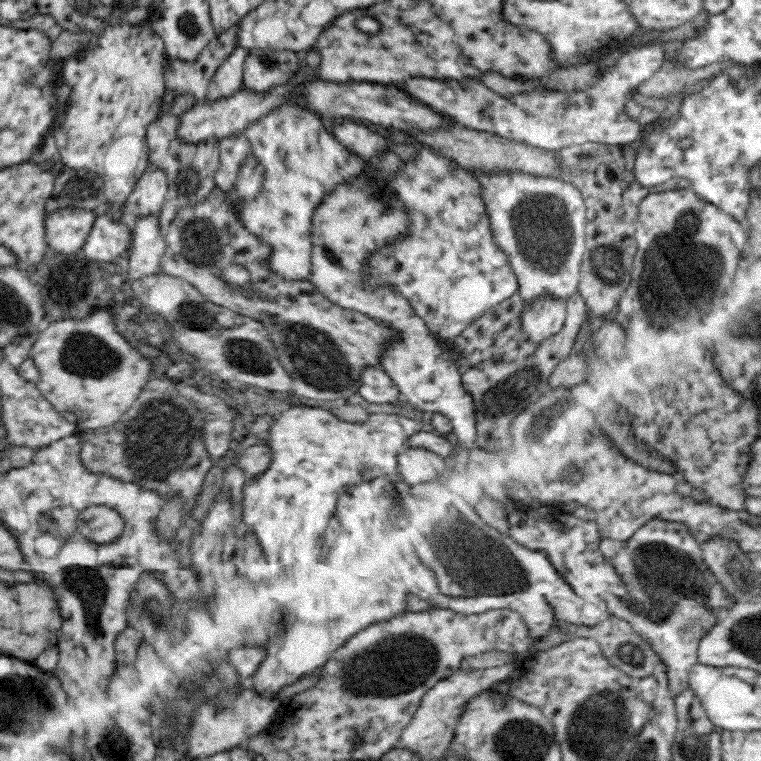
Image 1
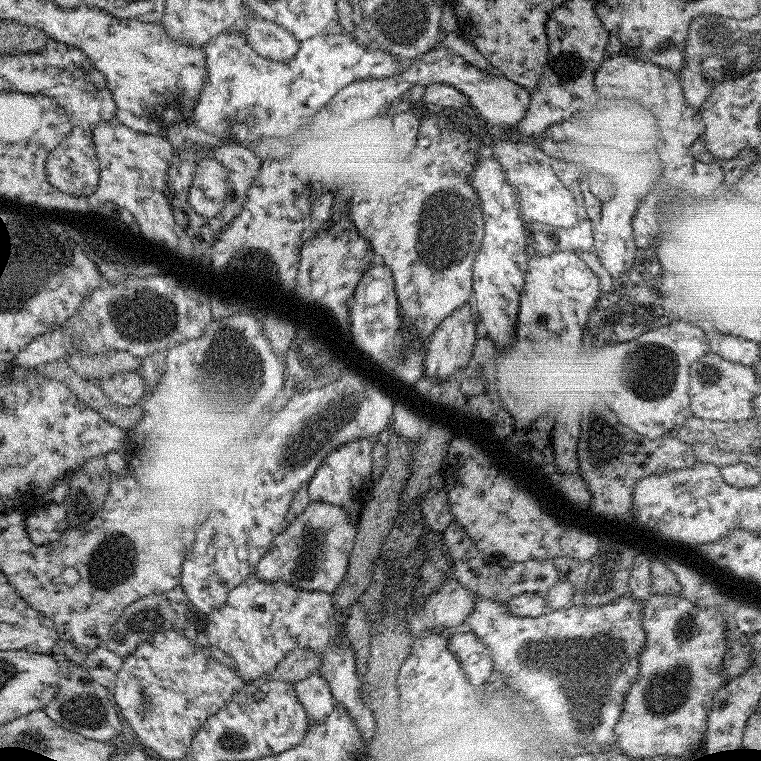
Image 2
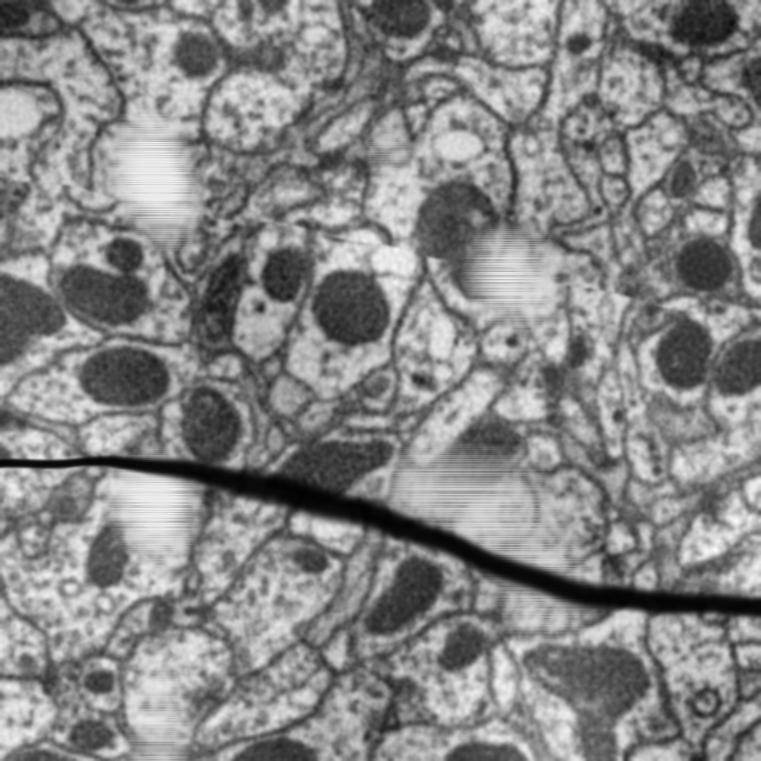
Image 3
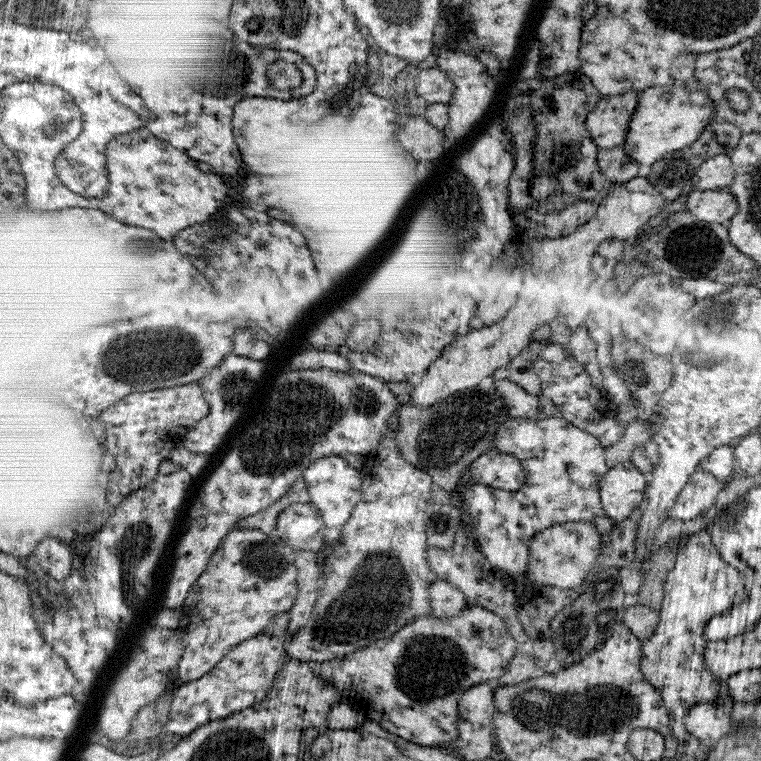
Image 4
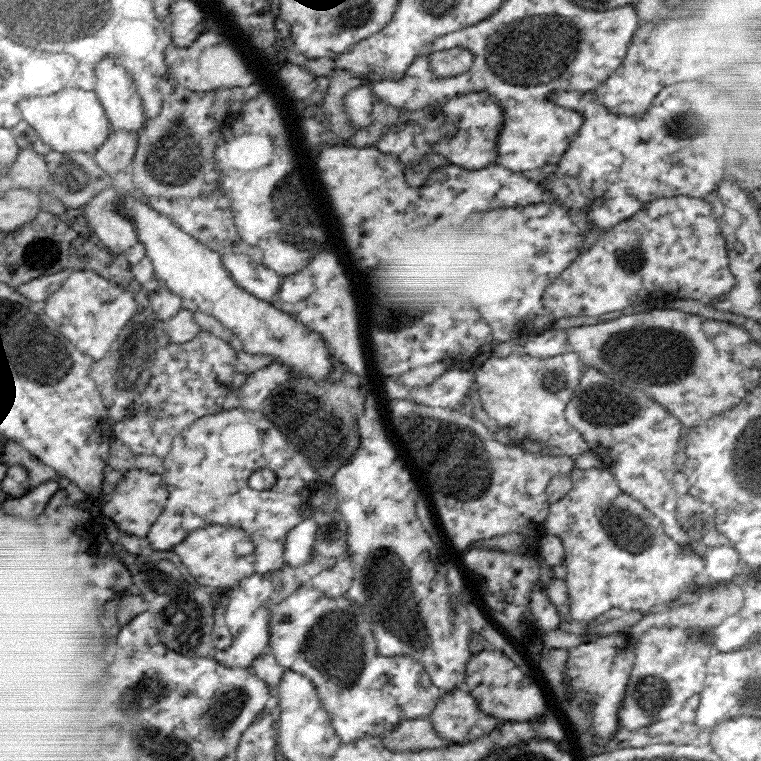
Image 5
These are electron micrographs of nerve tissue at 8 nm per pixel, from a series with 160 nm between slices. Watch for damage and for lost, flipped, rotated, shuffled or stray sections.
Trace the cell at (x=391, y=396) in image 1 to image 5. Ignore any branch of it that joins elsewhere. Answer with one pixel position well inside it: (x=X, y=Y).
(x=255, y=279)

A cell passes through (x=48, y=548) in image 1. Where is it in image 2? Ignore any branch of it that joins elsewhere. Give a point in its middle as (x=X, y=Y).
(x=678, y=509)

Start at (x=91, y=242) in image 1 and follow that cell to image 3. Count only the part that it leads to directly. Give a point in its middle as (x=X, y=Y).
(x=701, y=222)

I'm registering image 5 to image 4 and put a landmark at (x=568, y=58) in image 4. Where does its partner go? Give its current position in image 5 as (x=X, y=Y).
(x=181, y=66)

